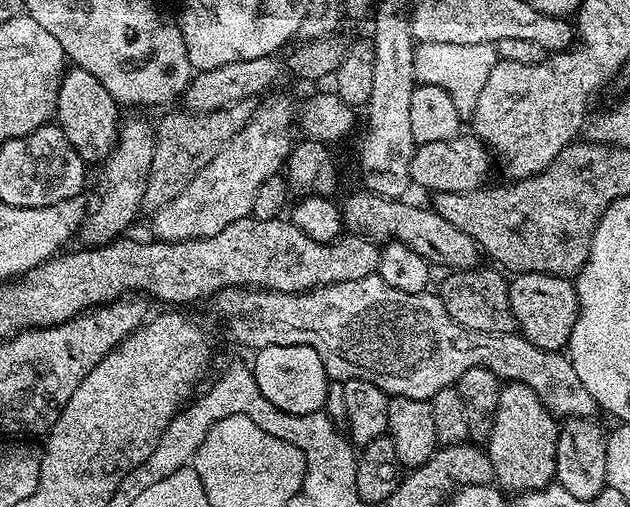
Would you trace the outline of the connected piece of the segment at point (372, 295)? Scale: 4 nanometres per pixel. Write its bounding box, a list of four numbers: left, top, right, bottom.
[214,274,597,419]

